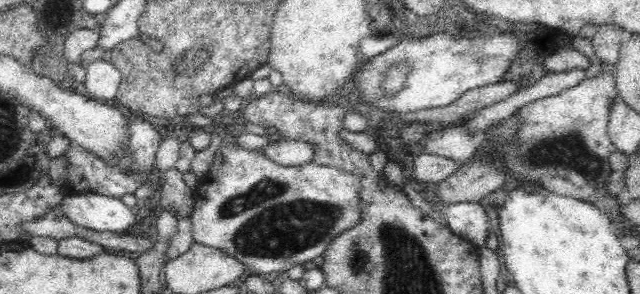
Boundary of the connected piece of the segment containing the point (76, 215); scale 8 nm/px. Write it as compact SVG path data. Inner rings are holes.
M77 194L61 200L63 215L84 229L123 233L134 224L135 216L119 198L101 194Z

